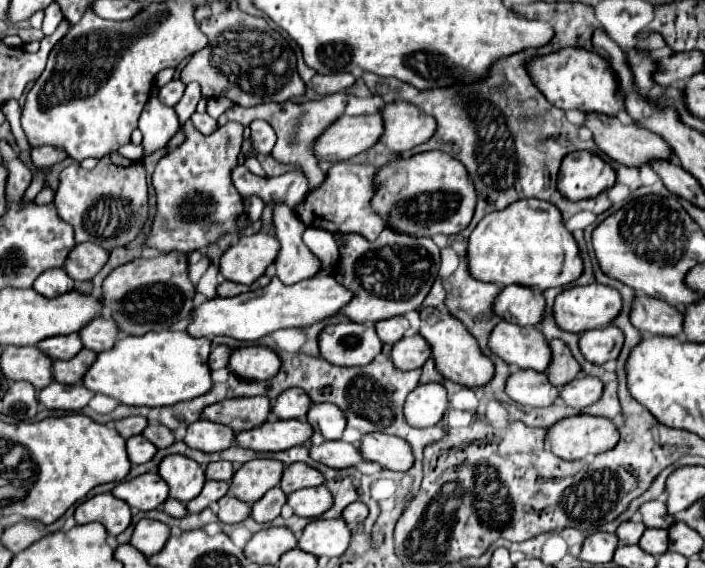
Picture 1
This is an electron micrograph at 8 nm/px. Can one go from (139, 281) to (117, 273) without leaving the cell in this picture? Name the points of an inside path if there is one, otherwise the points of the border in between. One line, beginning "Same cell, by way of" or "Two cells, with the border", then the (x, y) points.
Same cell, by way of (127, 276)

